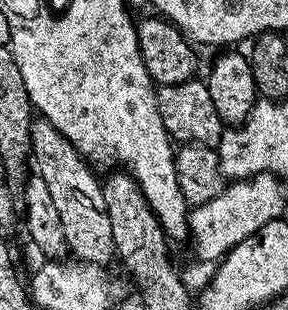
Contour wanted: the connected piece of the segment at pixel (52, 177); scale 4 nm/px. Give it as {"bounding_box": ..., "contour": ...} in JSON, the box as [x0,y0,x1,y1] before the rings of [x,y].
{"bounding_box":[31,119,115,266],"contour":[[[42,119],[31,122],[31,156],[34,168],[39,168],[38,177],[45,179],[45,187],[49,187],[49,195],[57,206],[70,256],[88,265],[106,266],[107,260],[115,257],[113,223],[109,223],[109,211],[105,211],[105,195],[100,178],[95,178],[96,170],[53,123]]]}

